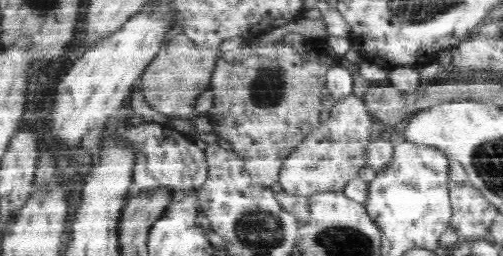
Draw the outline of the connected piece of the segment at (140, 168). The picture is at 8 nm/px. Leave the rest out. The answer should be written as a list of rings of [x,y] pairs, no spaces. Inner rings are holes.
[[[147,121],[125,130],[123,135],[135,145],[135,166],[129,196],[151,191],[151,188],[167,187],[173,191],[174,203],[187,191],[201,191],[202,184],[207,180],[208,164],[204,150],[194,140],[166,124]]]

